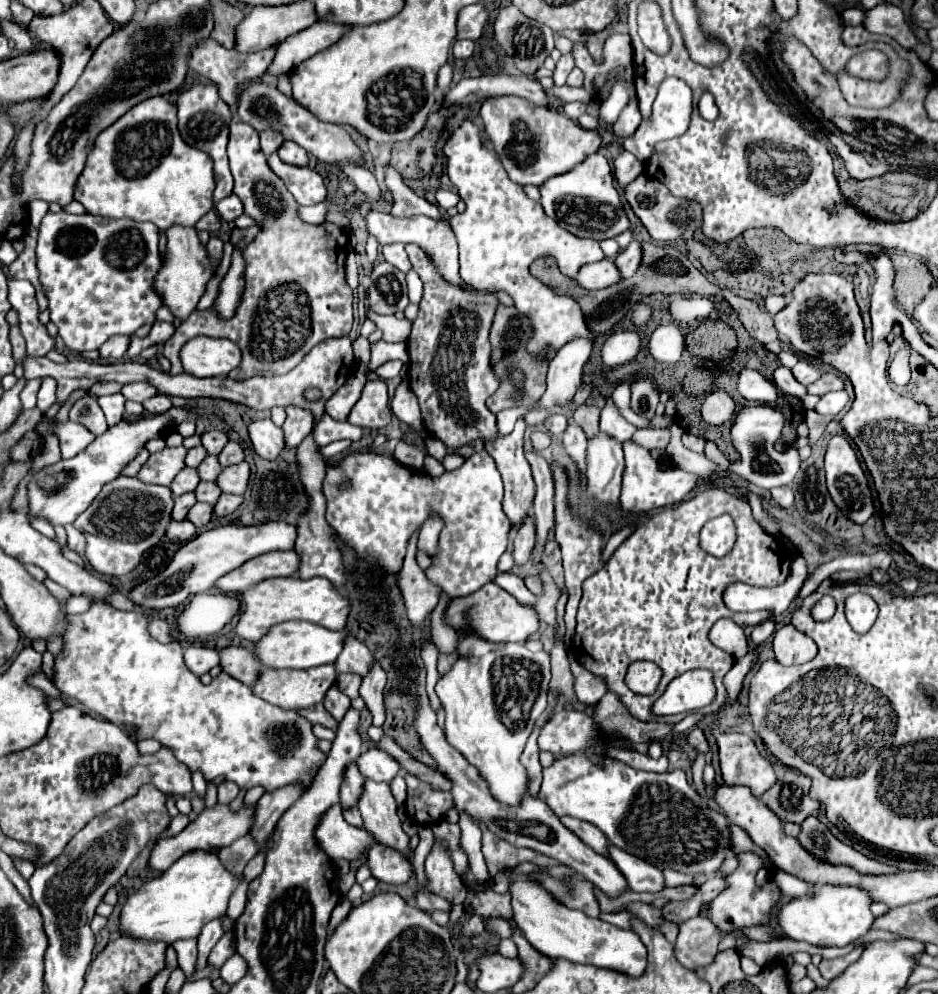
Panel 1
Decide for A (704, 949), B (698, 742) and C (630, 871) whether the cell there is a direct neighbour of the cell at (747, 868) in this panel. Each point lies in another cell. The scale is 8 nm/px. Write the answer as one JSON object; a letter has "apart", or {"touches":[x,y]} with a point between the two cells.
{"A":{"touches":[716,925]},"B":"apart","C":"apart"}

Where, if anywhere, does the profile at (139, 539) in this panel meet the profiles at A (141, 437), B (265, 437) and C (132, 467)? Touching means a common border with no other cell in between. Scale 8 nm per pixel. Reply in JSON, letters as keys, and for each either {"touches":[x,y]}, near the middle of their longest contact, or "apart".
{"A":{"touches":[94,497]},"B":"apart","C":{"touches":[128,475]}}

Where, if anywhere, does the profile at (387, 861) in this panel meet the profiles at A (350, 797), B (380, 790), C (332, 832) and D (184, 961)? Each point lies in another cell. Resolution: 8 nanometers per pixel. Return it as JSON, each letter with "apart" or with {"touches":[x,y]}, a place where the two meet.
{"A":"apart","B":{"touches":[393,849]},"C":{"touches":[367,848]},"D":"apart"}

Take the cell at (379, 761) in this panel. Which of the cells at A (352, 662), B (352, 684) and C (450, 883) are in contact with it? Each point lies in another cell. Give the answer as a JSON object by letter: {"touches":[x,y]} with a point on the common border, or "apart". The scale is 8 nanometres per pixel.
{"A":"apart","B":"apart","C":"apart"}

